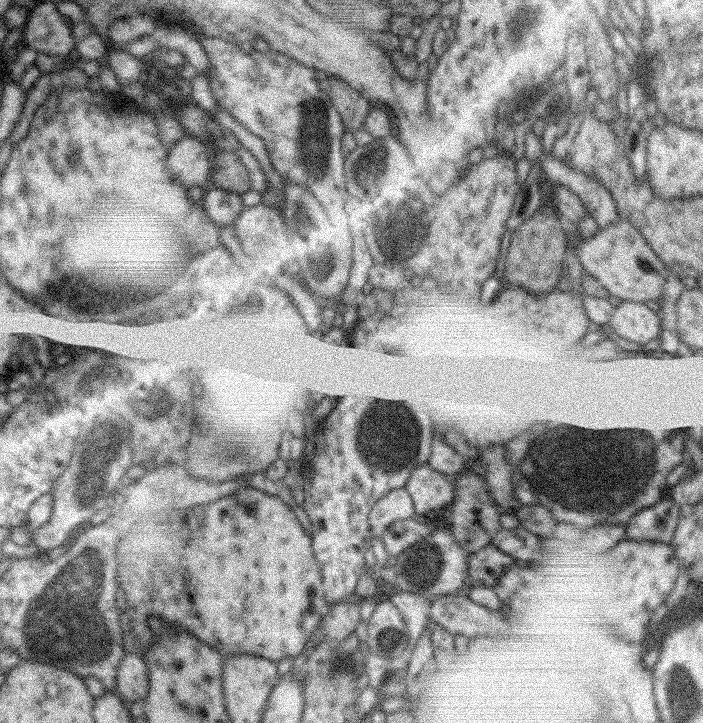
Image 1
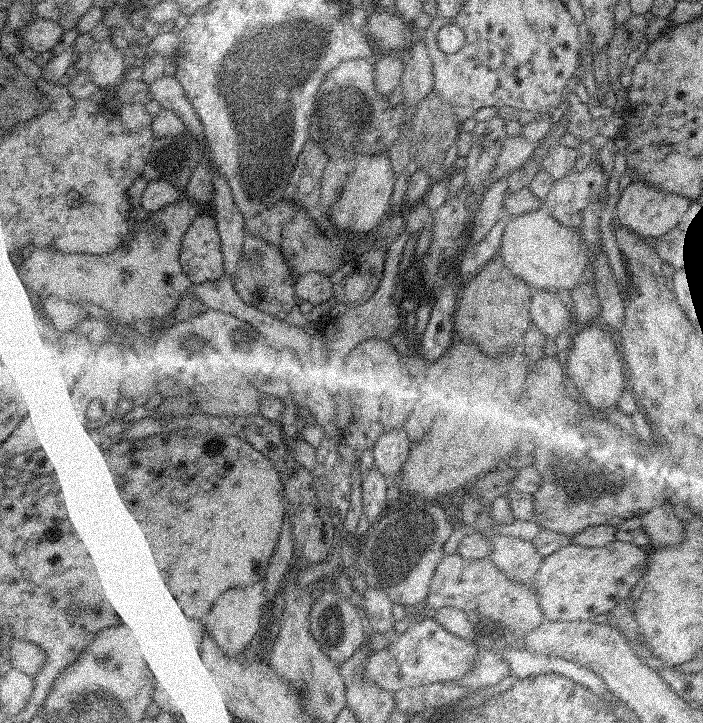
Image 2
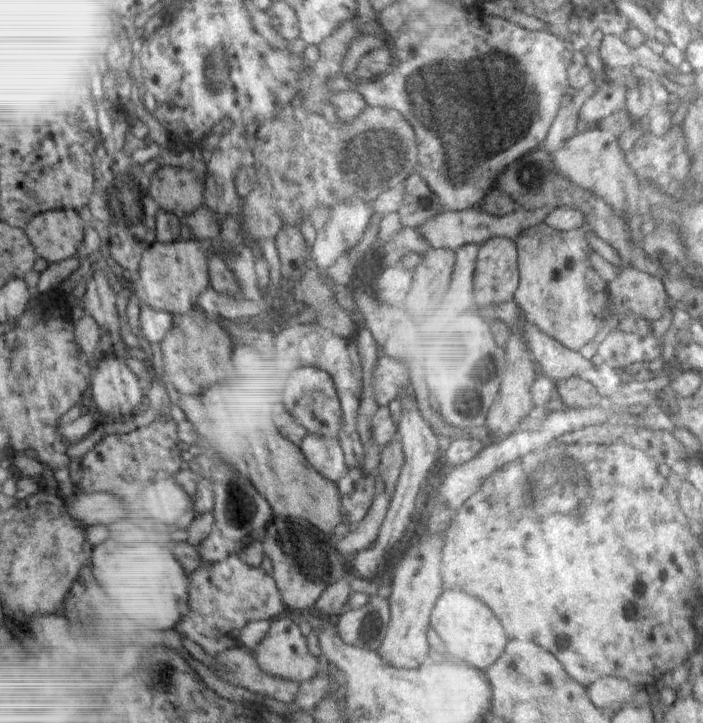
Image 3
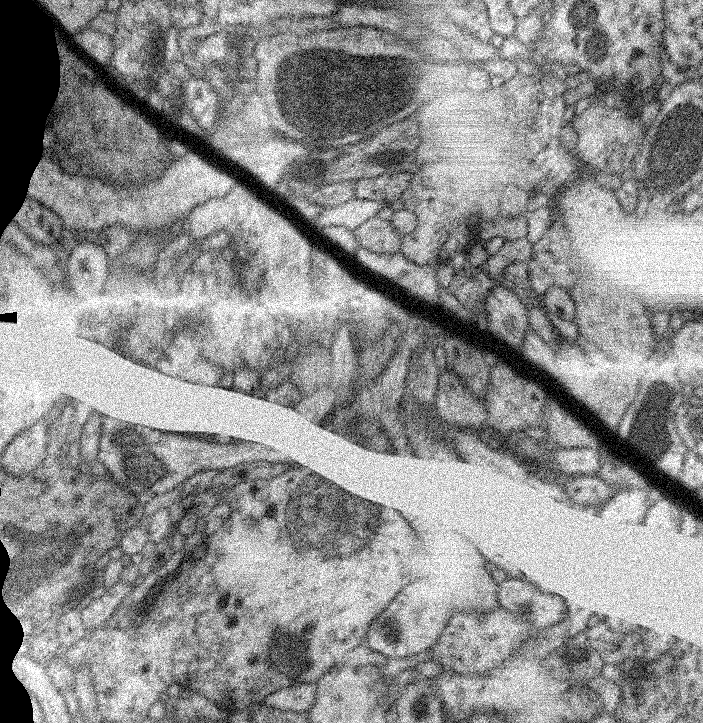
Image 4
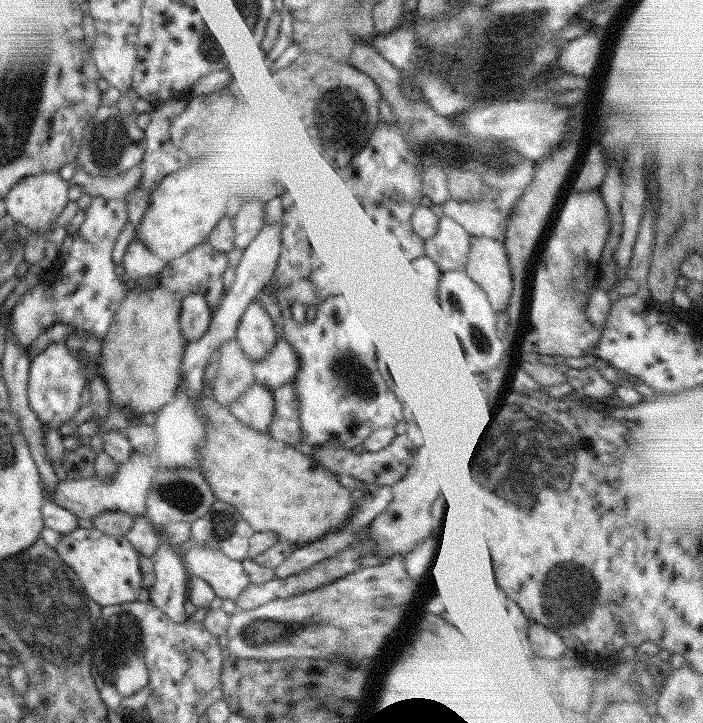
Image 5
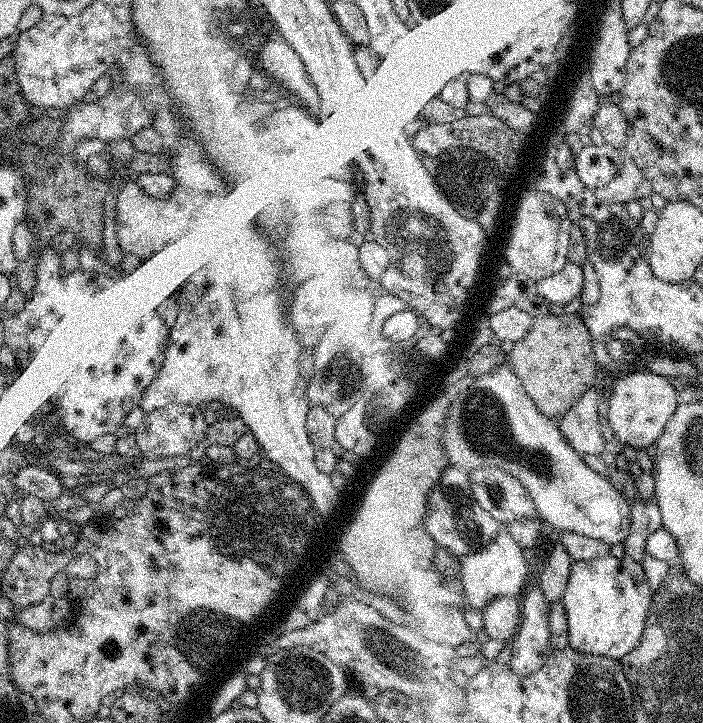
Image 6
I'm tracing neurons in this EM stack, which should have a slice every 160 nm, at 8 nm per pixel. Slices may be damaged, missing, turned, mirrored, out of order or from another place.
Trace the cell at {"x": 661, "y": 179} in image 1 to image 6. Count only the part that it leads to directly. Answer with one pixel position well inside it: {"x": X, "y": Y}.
{"x": 688, "y": 234}

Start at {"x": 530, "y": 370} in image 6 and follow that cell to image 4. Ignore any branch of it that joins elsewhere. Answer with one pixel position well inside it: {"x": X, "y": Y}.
{"x": 613, "y": 319}

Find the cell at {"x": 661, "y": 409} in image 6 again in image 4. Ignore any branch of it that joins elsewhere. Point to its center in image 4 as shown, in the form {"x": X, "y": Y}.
{"x": 699, "y": 350}

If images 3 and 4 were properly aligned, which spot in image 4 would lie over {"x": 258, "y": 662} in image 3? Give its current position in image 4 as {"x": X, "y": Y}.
{"x": 642, "y": 632}

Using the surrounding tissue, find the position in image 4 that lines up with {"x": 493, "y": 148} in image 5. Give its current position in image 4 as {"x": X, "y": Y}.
{"x": 325, "y": 166}

